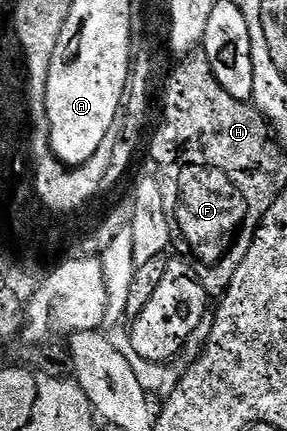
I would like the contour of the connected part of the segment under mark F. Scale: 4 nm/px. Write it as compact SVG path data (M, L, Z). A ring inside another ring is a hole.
M195 169L187 174L191 175L185 177L183 175L181 179L181 190L177 195L179 204L175 207L175 215L173 211L178 234L179 231L183 234L184 241L191 246L192 253L205 263L203 265L219 263L225 257L227 250L235 244L235 236L239 234L243 222L247 220L247 202L241 189L237 189L235 183L214 169Z

